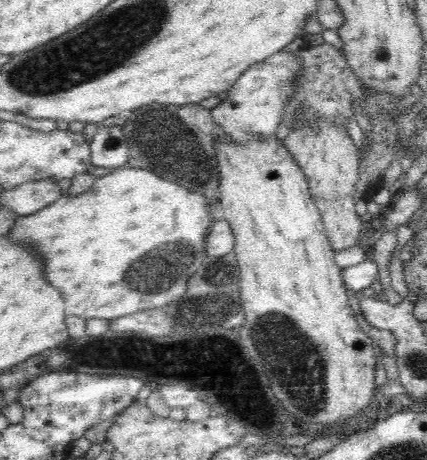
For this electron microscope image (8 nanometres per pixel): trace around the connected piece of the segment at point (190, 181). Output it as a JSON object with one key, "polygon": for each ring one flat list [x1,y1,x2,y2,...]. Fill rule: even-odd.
{"polygon":[[157,103,143,105,126,115,122,130,129,144,128,168,147,169,162,179,175,182,207,200,213,200,213,204,218,206,216,193,220,178,215,141,225,141,227,135,213,121,210,109,205,109,200,104],[169,129,173,129,173,133]]}

